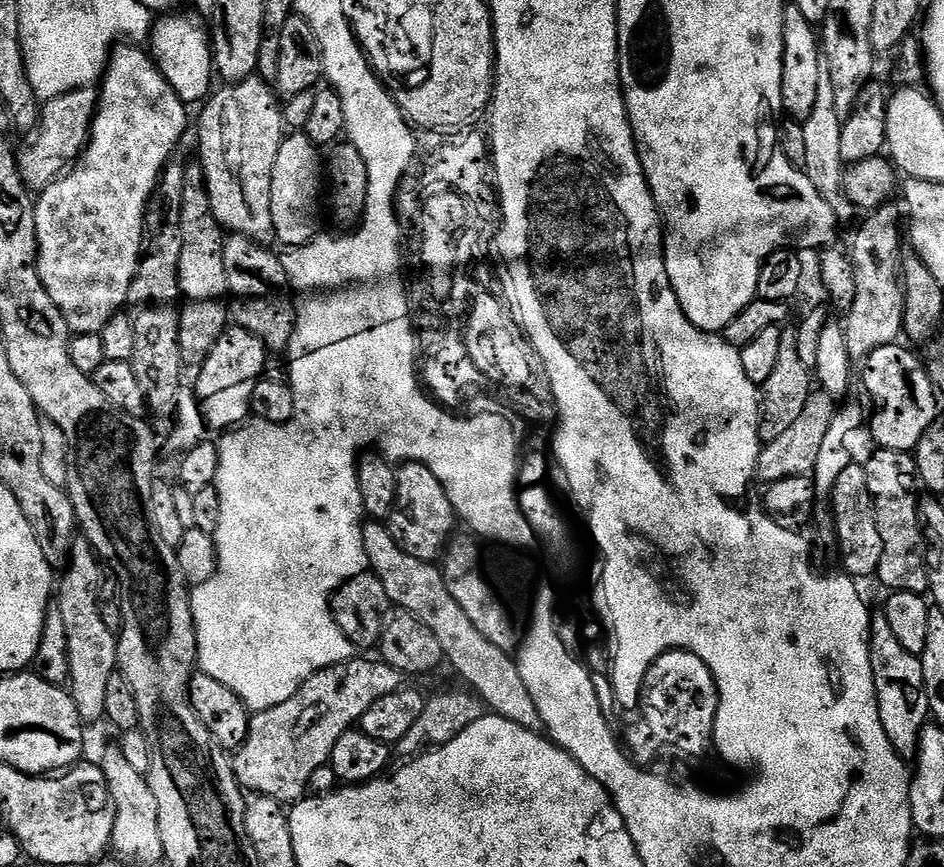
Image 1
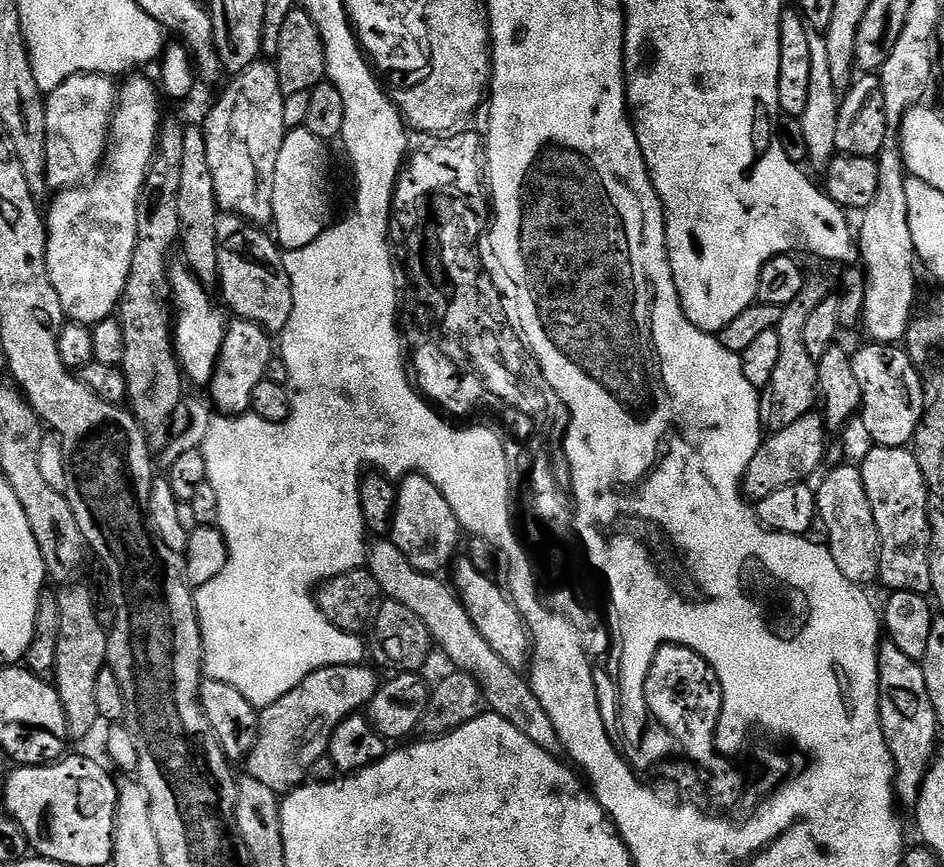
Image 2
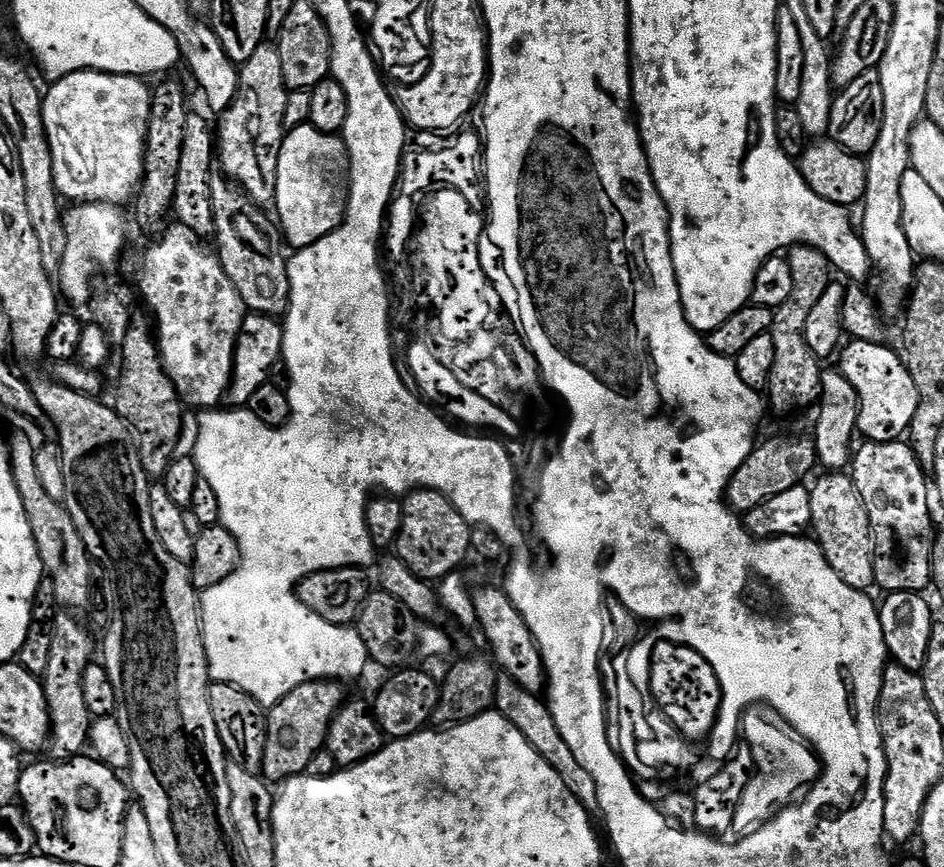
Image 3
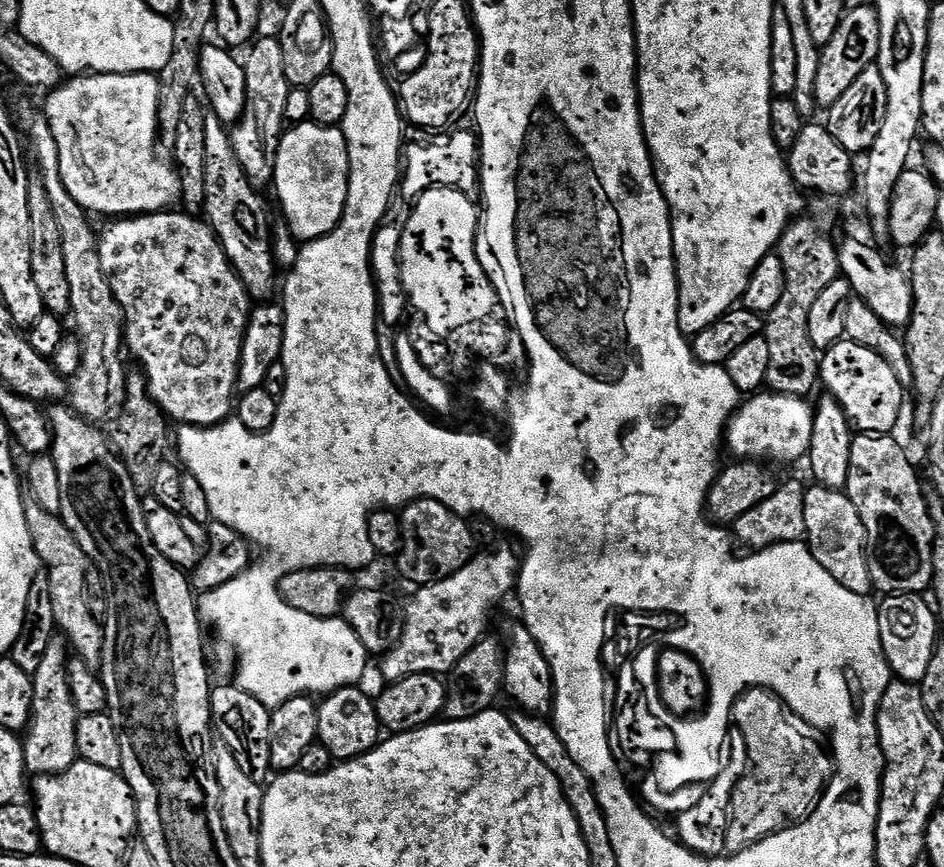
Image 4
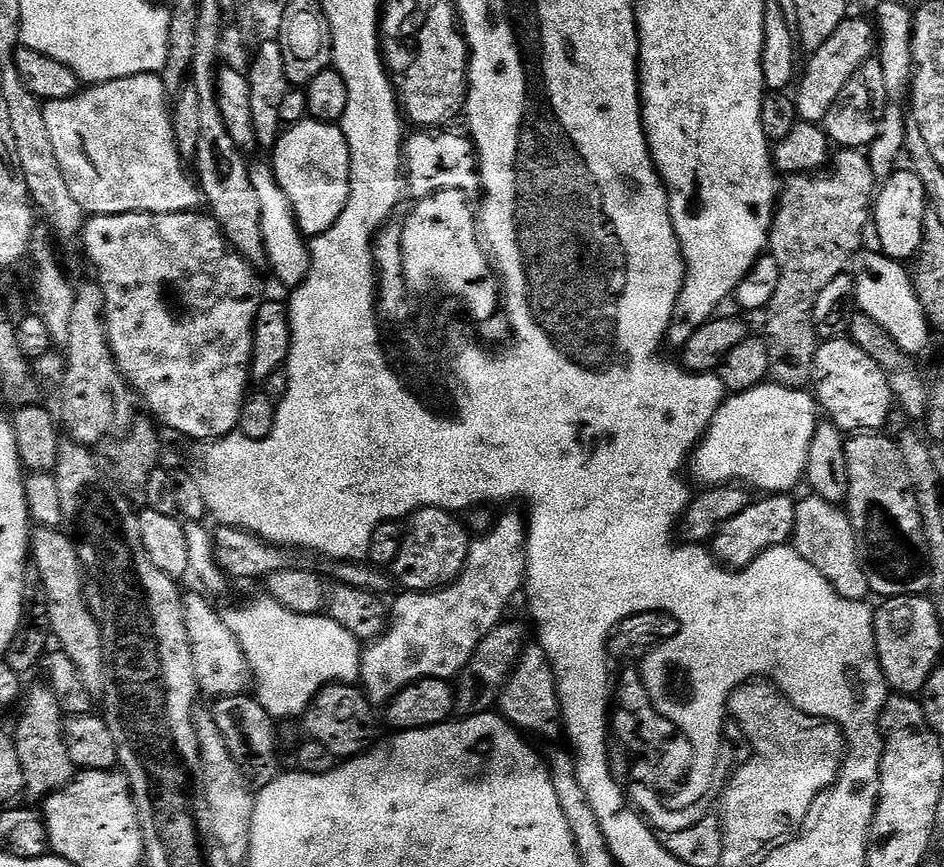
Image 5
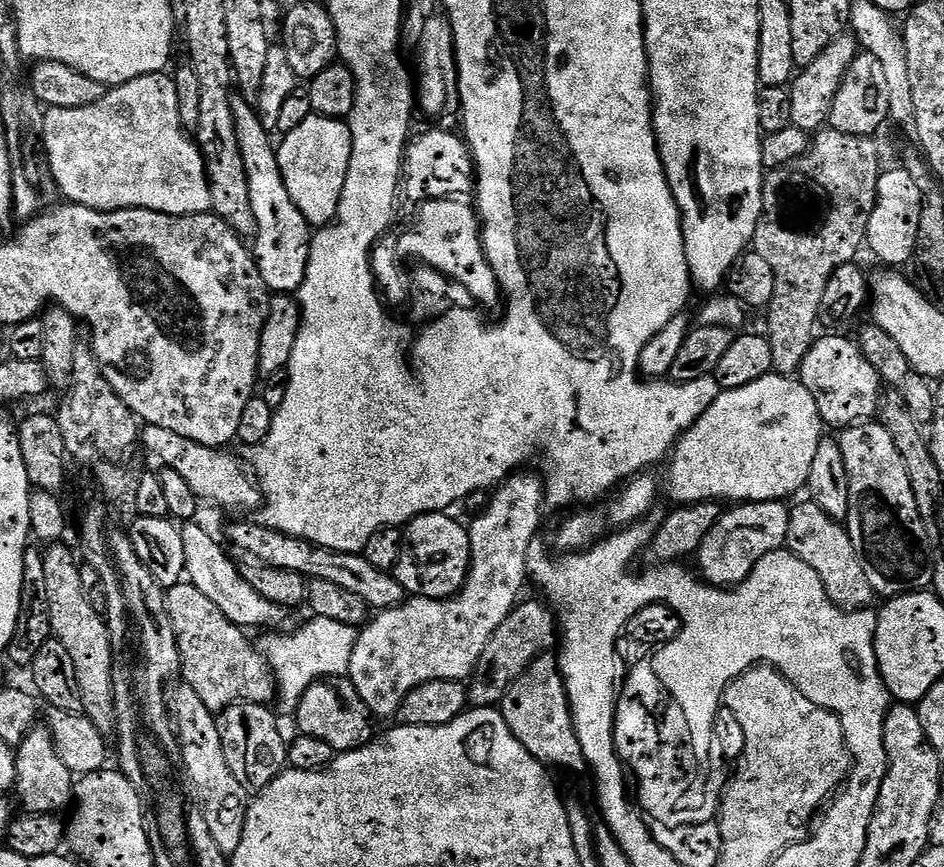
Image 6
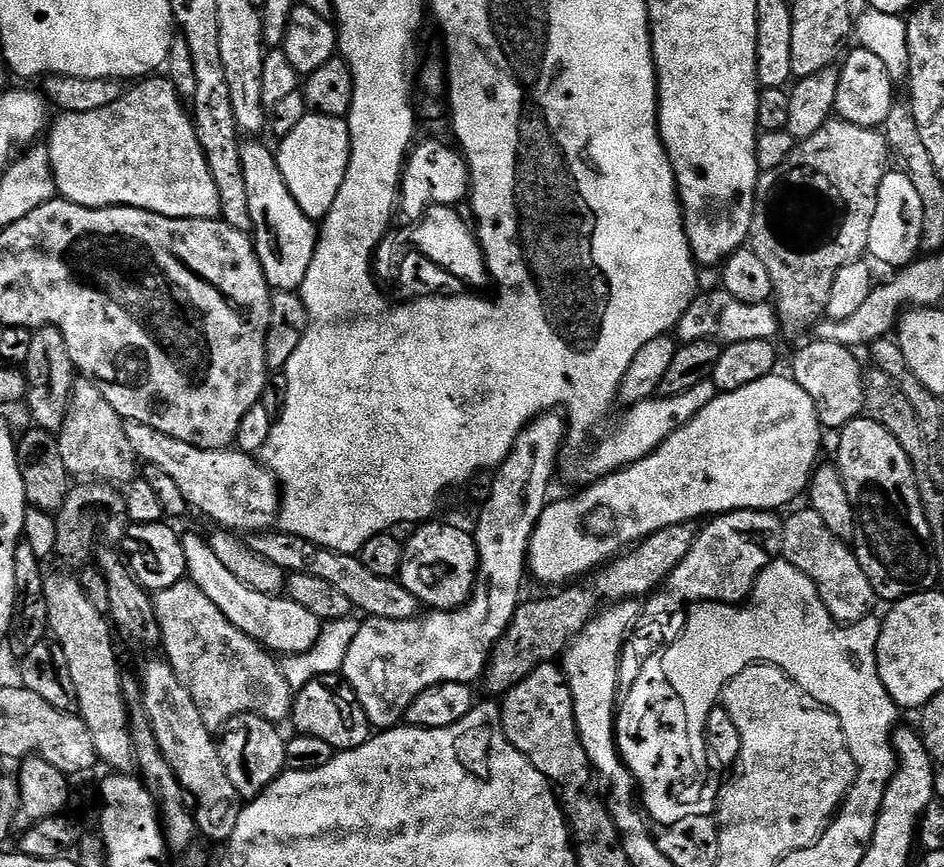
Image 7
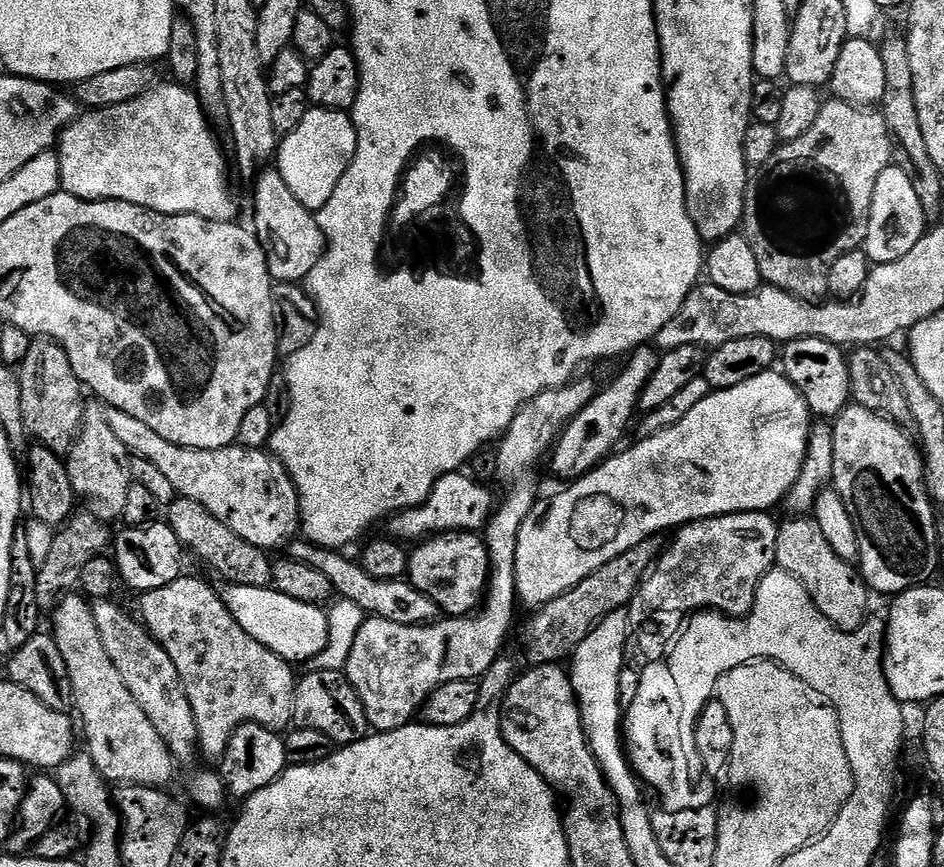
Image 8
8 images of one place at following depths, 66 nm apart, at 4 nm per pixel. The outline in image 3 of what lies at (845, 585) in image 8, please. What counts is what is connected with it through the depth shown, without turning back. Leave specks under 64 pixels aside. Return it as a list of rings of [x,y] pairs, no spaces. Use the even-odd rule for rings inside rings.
[[[829,471],[810,491],[810,525],[811,535],[820,545],[822,554],[826,554],[826,562],[834,566],[834,574],[846,582],[846,586],[854,586],[868,590],[875,585],[874,546],[872,545],[872,527],[866,506],[858,494],[856,484],[851,475],[843,471]]]

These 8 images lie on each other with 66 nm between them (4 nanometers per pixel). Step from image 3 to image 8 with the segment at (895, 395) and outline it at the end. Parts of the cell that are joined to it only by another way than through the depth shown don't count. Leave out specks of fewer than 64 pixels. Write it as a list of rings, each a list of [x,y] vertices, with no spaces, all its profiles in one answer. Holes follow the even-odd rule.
[[[818,338],[790,340],[782,348],[783,375],[800,391],[808,403],[808,411],[816,418],[835,418],[849,407],[852,400],[848,356],[839,344],[831,344]]]

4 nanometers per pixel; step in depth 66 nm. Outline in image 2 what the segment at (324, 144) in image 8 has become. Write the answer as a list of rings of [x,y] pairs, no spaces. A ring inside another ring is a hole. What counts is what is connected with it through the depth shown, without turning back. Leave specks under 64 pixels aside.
[[[308,127],[293,128],[285,135],[282,150],[278,154],[278,166],[274,170],[274,198],[272,199],[272,224],[274,239],[284,252],[293,252],[302,246],[310,246],[330,226],[328,215],[332,212],[332,200],[328,197],[328,148],[321,137]]]

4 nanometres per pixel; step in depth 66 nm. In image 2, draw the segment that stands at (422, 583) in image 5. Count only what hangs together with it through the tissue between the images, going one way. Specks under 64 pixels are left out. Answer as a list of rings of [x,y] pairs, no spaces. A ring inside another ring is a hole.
[[[412,473],[403,477],[396,489],[390,539],[419,572],[441,573],[441,569],[447,569],[455,557],[454,552],[462,537],[462,522],[450,509],[447,496],[424,475]]]

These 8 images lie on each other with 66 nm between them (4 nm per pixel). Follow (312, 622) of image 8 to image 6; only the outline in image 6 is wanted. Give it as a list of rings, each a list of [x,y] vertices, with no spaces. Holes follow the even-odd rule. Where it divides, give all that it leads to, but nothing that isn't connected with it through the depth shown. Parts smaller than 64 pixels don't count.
[[[188,522],[180,528],[182,534],[182,550],[186,550],[185,575],[200,592],[206,595],[222,614],[236,626],[250,628],[268,628],[264,630],[278,630],[286,623],[289,611],[283,606],[266,600],[250,586],[242,576],[241,569],[224,553],[225,545],[215,540],[200,522]]]

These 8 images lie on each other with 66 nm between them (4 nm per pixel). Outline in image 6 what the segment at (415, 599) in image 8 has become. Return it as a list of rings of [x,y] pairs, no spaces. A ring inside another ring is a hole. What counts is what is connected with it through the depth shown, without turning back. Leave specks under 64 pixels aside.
[[[263,522],[230,525],[228,540],[229,545],[232,543],[238,551],[245,552],[250,556],[248,558],[255,561],[257,565],[274,567],[275,570],[293,571],[294,574],[304,577],[307,581],[334,582],[334,586],[342,586],[342,590],[362,598],[362,602],[366,602],[369,609],[372,610],[396,608],[406,599],[405,590],[395,579],[393,573],[374,570],[374,566],[370,566],[370,562],[366,562],[363,554],[335,552],[309,540],[269,528]]]

